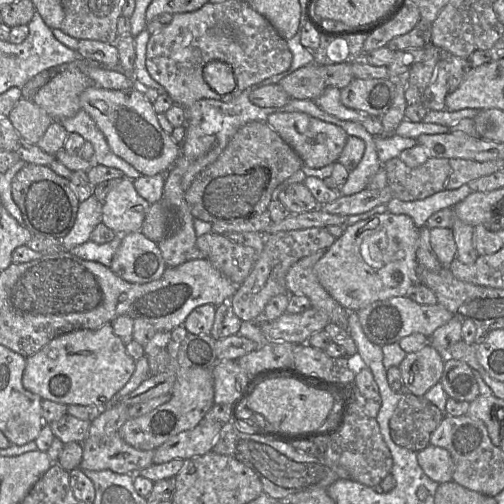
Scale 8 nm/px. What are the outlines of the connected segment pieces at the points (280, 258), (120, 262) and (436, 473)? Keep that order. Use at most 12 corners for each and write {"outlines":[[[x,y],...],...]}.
{"outlines":[[[325,227],[270,234],[228,301],[252,322],[289,294],[292,265],[336,238]],[[139,231],[122,236],[110,268],[127,282],[161,278],[157,243]],[[429,445],[417,460],[431,480],[452,481],[453,462],[444,448]]]}

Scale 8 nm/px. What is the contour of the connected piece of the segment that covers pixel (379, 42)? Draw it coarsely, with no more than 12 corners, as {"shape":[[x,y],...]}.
{"shape":[[408,2],[393,20],[367,36],[363,53],[386,47],[420,20]]}

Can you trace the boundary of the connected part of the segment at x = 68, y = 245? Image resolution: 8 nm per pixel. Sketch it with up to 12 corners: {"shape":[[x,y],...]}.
{"shape":[[95,195],[80,202],[63,249],[89,241],[101,222],[102,203]]}

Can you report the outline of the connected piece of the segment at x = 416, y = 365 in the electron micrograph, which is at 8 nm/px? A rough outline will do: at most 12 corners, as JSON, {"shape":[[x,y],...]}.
{"shape":[[430,344],[398,366],[404,390],[423,396],[440,382],[444,361]]}

